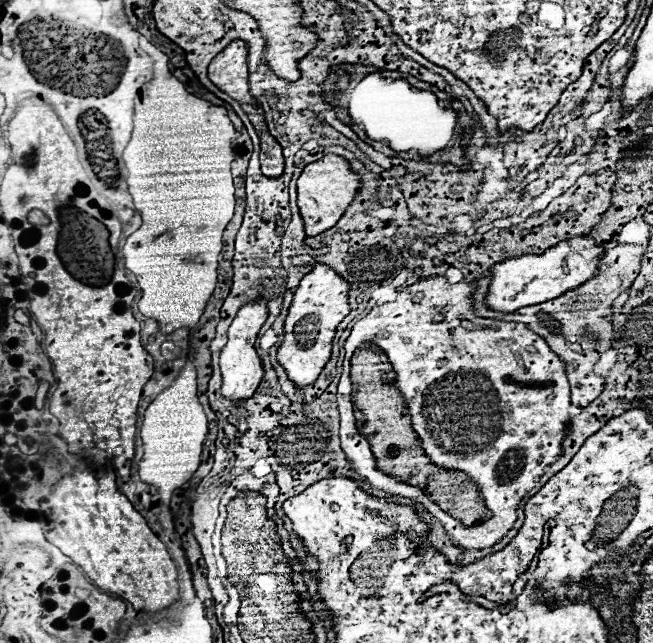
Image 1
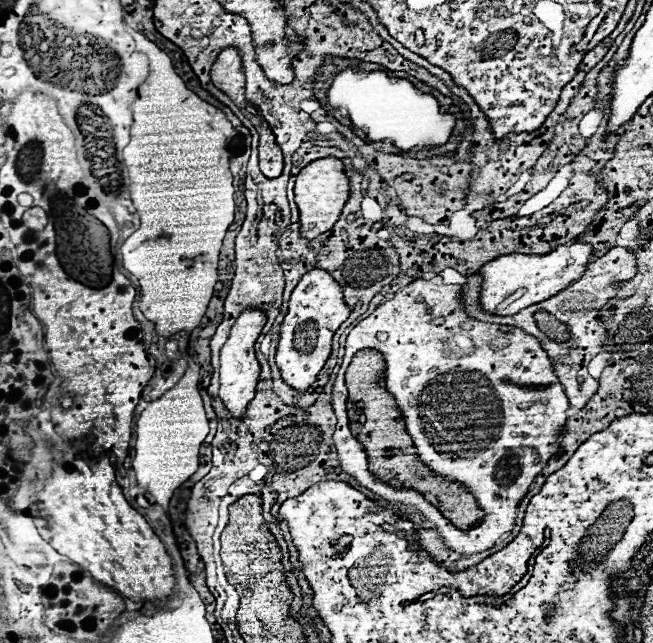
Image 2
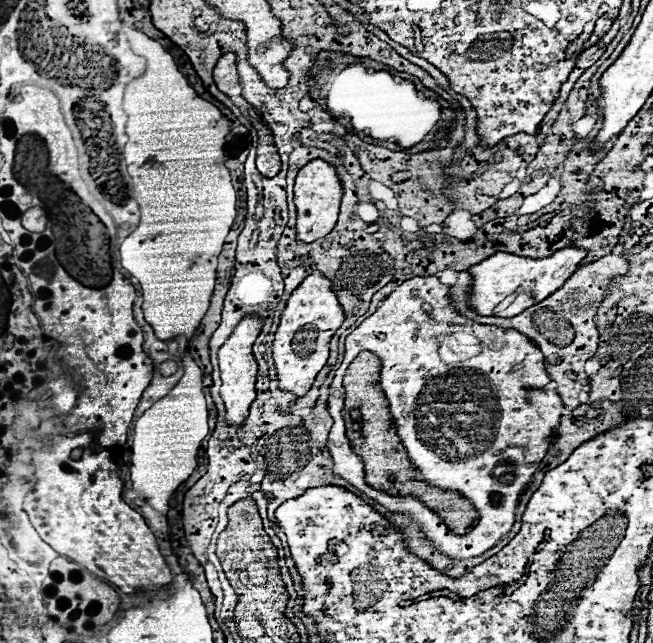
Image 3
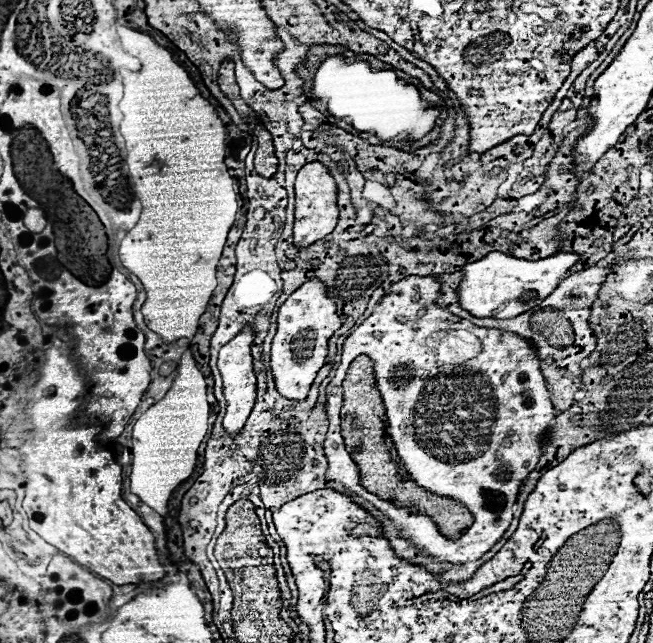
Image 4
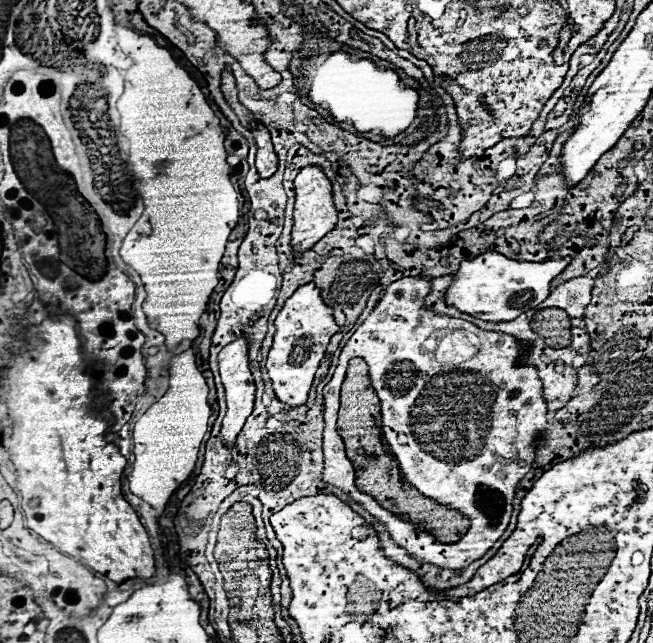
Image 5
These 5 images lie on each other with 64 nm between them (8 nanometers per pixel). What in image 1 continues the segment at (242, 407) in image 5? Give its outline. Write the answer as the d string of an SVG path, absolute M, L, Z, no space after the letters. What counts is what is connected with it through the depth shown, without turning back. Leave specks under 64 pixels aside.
M256 300L256 302L248 302L246 306L242 306L234 318L234 322L230 324L230 330L228 330L228 342L226 346L222 348L222 354L220 354L220 370L222 370L222 396L240 404L248 398L254 396L262 376L264 376L264 370L262 370L262 362L254 350L254 342L256 342L256 336L260 332L260 328L264 326L268 318L268 310L266 310L266 302L264 300Z

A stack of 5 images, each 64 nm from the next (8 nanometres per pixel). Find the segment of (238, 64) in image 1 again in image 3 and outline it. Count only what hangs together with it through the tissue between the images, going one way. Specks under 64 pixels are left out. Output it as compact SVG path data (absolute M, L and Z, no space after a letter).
M232 52L224 54L218 60L214 68L214 82L226 96L230 96L230 100L242 110L242 114L248 116L250 104L242 98L242 86L238 84L238 72L236 72L236 56Z

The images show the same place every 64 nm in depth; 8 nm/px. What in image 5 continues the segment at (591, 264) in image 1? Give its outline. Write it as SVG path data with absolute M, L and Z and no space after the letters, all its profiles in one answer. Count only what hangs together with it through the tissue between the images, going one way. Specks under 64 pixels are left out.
M494 250L484 252L472 260L460 262L460 270L452 274L452 282L446 290L446 306L454 306L464 314L486 322L508 322L544 302L550 294L550 282L570 264L570 260L572 258L520 262Z

